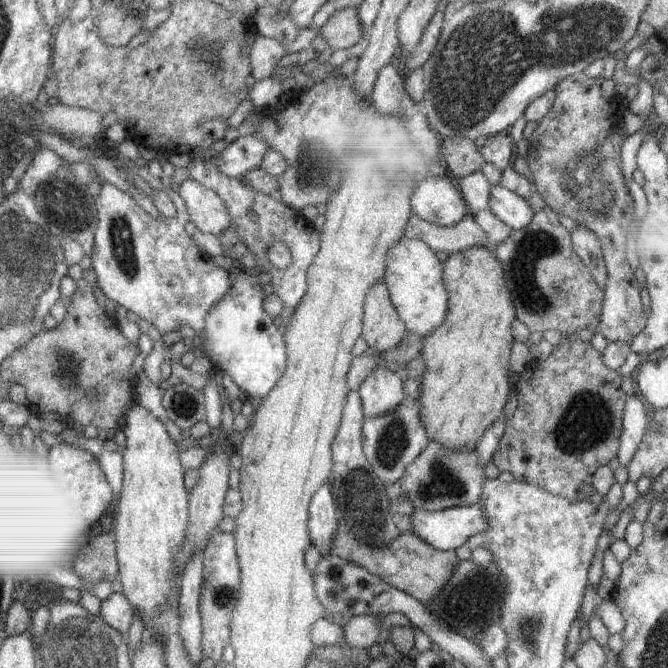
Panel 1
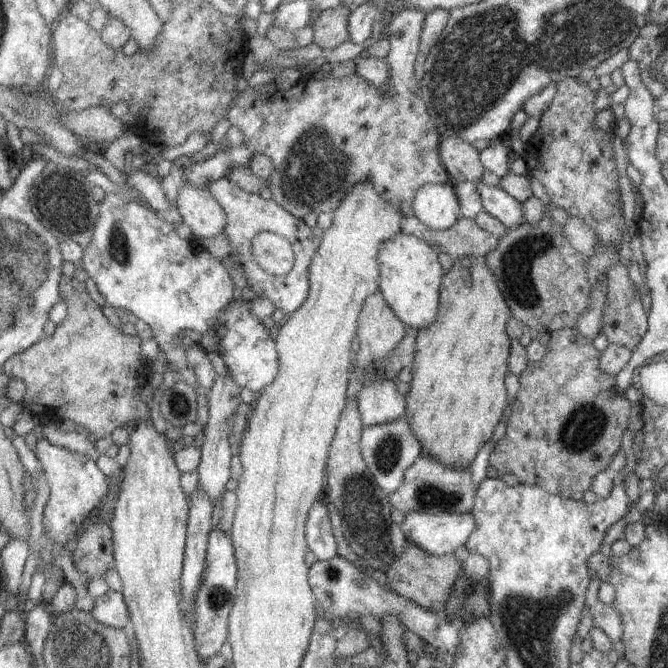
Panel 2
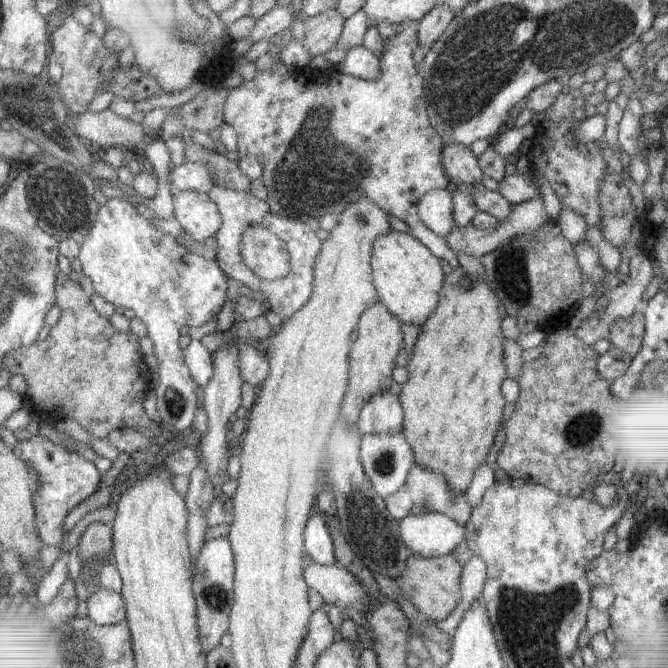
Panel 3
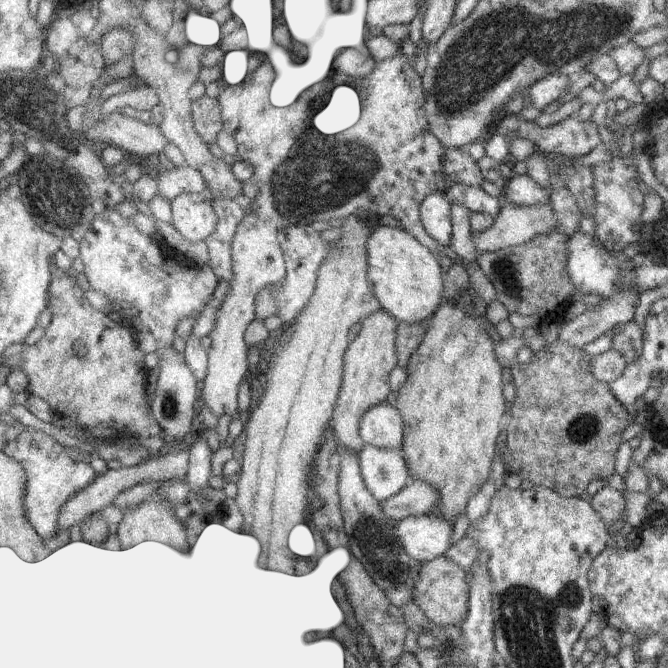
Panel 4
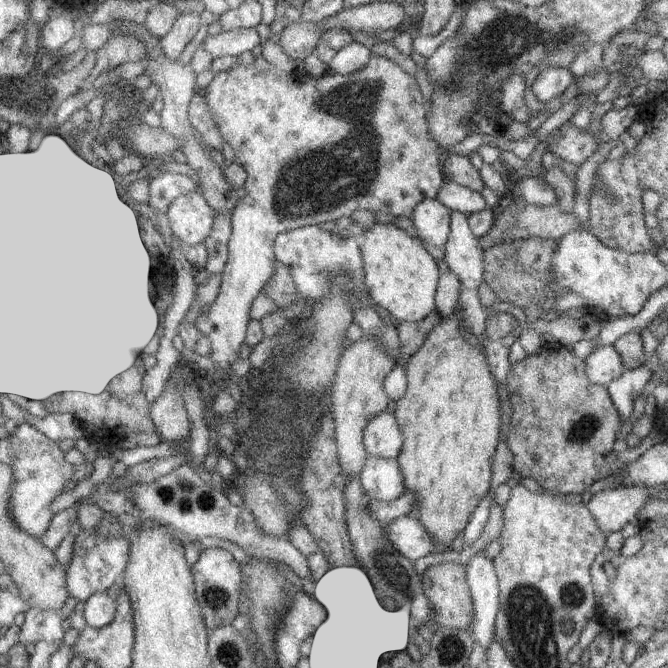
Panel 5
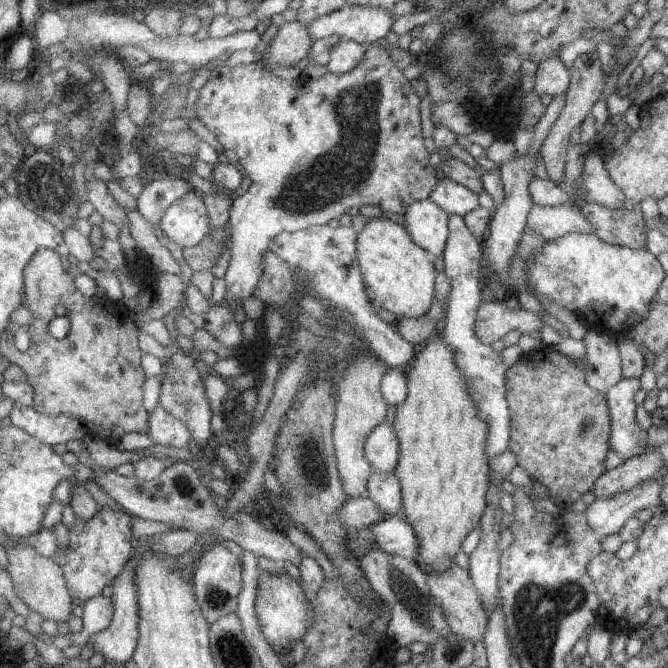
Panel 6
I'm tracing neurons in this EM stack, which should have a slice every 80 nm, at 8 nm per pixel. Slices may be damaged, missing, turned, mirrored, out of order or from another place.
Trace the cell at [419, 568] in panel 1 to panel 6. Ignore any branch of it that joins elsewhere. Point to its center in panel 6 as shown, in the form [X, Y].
[462, 606]

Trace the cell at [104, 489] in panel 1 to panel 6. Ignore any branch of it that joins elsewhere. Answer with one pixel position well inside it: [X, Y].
[15, 475]

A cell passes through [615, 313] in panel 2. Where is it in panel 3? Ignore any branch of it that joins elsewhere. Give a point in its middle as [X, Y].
[627, 335]

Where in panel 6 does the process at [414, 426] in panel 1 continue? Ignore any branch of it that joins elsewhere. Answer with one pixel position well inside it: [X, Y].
[383, 489]

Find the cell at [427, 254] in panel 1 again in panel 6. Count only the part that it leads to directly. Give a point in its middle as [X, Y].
[398, 277]

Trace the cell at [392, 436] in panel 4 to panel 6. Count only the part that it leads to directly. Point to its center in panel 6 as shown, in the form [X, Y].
[381, 452]

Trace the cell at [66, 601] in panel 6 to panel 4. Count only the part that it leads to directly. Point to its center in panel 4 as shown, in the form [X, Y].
[1, 480]

